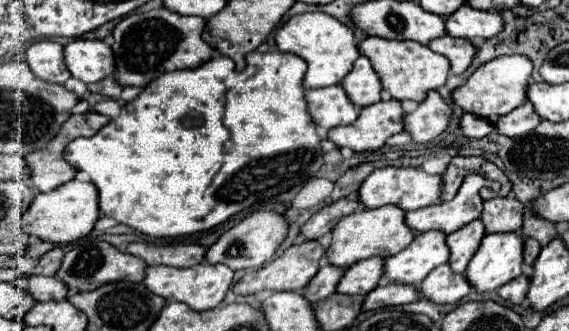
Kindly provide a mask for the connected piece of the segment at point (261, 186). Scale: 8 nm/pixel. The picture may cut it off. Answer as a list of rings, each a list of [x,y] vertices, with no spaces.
[[[250,53],[248,65],[244,71],[236,71],[236,63],[224,55],[212,57],[210,61],[194,67],[194,69],[178,69],[174,73],[166,73],[166,77],[160,77],[158,81],[152,81],[144,91],[130,103],[122,107],[122,113],[118,119],[112,119],[106,127],[102,127],[94,137],[90,139],[74,139],[66,147],[66,161],[74,165],[80,171],[86,171],[92,177],[92,183],[100,191],[100,209],[104,215],[114,217],[116,221],[142,231],[150,237],[182,237],[182,235],[194,235],[200,231],[208,231],[232,215],[252,207],[254,203],[268,201],[284,191],[290,191],[296,185],[302,185],[304,179],[308,181],[314,177],[320,167],[324,165],[324,153],[320,149],[320,135],[316,133],[316,123],[312,121],[310,113],[306,111],[308,103],[304,97],[304,73],[308,69],[306,61],[294,53]]]

